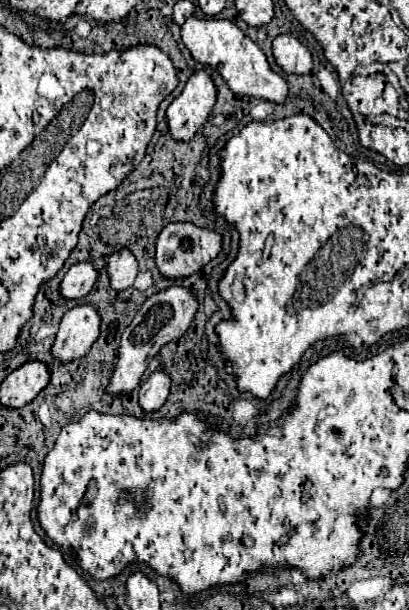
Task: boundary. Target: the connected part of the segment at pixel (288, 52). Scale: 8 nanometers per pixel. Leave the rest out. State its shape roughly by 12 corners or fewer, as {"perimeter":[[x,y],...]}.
{"perimeter":[[290,35],[272,41],[272,55],[284,73],[306,75],[310,51]]}

